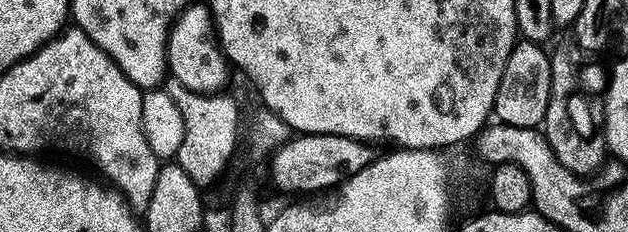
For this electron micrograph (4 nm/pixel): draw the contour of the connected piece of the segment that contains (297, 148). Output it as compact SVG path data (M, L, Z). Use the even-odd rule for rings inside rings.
M306 133L296 134L279 152L274 152L270 160L271 171L275 174L275 183L283 191L323 191L326 187L338 188L344 179L357 174L371 163L373 152L368 144L362 139L350 139L344 135L309 135Z

